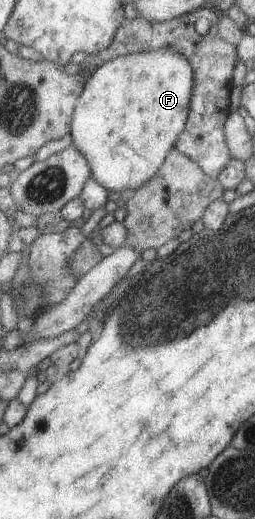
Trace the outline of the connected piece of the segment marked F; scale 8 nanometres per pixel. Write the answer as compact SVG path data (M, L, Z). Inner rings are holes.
M163 47L118 56L89 76L76 106L71 138L73 144L88 158L92 177L101 186L127 197L160 172L188 124L196 86L195 74L192 62L187 57L172 47Z

